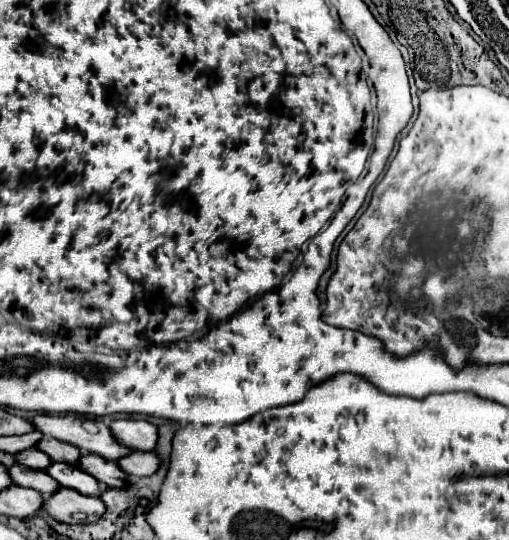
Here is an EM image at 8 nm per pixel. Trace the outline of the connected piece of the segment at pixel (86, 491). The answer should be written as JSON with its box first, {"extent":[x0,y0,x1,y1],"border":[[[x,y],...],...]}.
{"extent":[46,463,102,497],"border":[[[52,463],[48,469],[46,469],[48,475],[52,475],[62,487],[70,487],[70,489],[76,489],[78,493],[82,495],[90,495],[90,497],[100,497],[102,495],[102,487],[100,483],[82,473],[80,467],[76,465],[68,465],[68,463]]]}

